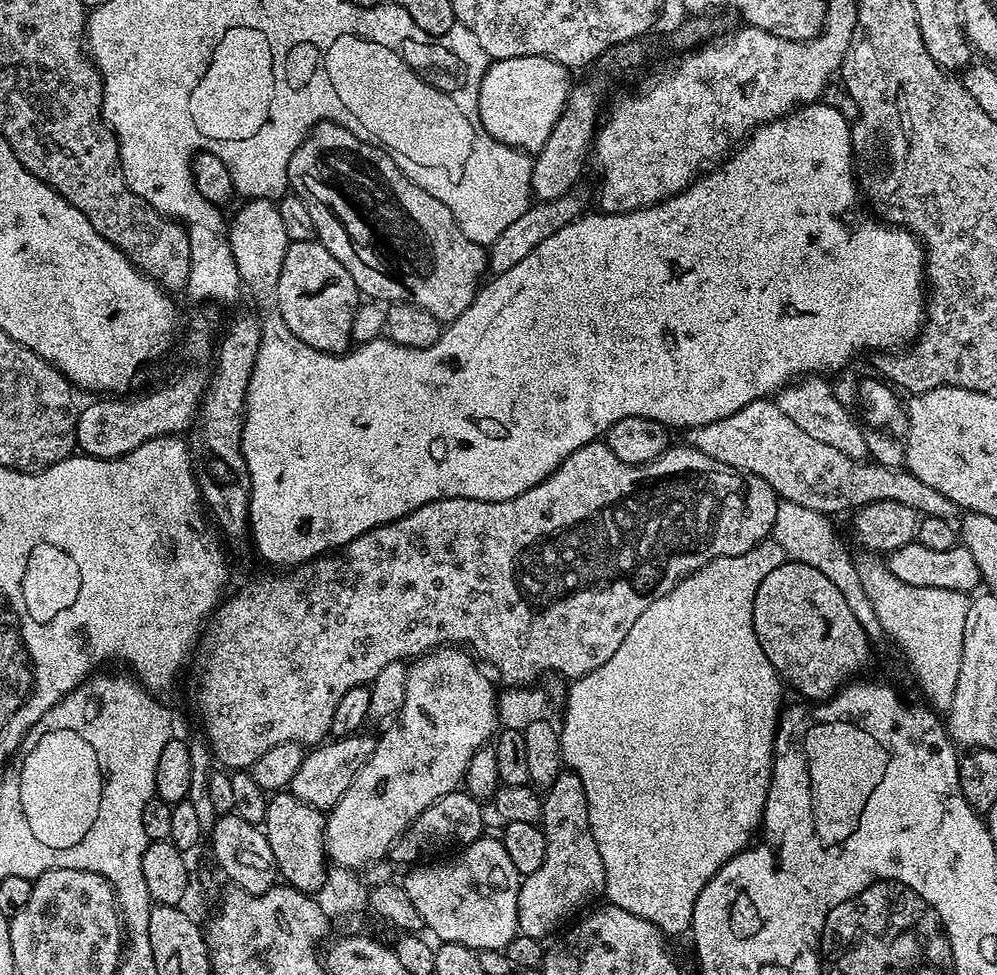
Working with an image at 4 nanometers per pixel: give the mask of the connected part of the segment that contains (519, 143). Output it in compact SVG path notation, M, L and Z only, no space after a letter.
M523 56L522 58L506 58L505 60L492 60L478 90L478 106L476 115L480 124L491 134L499 144L508 148L518 148L521 152L535 154L546 146L546 138L550 138L550 130L558 122L562 110L568 107L568 93L572 91L573 81L568 81L569 69L561 68L545 56Z

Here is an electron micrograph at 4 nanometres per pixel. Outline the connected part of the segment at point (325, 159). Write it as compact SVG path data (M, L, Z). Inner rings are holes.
M324 120L321 124L313 126L312 131L298 146L298 150L294 150L294 154L288 163L288 182L291 191L300 196L302 202L306 202L306 210L310 210L310 218L314 218L319 242L324 244L326 250L346 270L350 270L350 278L354 278L356 289L365 297L376 302L413 304L422 310L430 310L430 314L434 314L434 318L438 318L442 322L451 322L458 319L462 310L466 310L466 306L470 306L470 302L480 291L482 287L480 275L486 272L488 268L488 257L485 249L481 245L470 242L470 238L466 238L466 234L462 234L462 230L458 230L454 214L450 214L450 210L446 206L442 206L442 202L438 202L438 198L434 198L434 194L426 194L426 190L422 190L422 186L414 183L383 148L370 144L366 140L360 140L354 133L346 130L340 124L331 124L329 120Z

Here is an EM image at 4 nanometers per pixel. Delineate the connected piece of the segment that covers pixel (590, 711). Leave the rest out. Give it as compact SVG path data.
M769 538L746 550L744 554L734 554L733 556L723 556L722 558L714 558L710 562L706 562L704 566L698 570L694 570L686 578L682 578L679 583L681 589L688 588L691 584L696 584L699 580L724 580L724 596L728 600L680 600L680 592L667 592L662 598L658 598L650 606L646 606L646 610L642 610L642 614L638 618L638 622L634 622L634 626L630 626L630 634L626 634L626 638L622 642L622 646L618 646L618 650L614 650L614 654L610 658L610 662L602 662L602 666L598 666L598 670L594 670L585 676L579 676L577 680L571 681L566 688L566 703L564 708L564 725L559 725L560 733L560 753L564 756L565 765L574 772L578 778L582 780L582 787L586 792L586 802L589 804L589 830L593 834L594 842L597 843L598 852L601 854L603 866L605 866L605 886L607 903L618 906L622 910L630 910L630 914L638 914L638 918L646 918L646 922L650 922L654 926L658 926L661 932L671 934L671 932L687 933L692 926L692 911L694 910L694 902L698 898L698 894L702 894L702 890L706 886L706 882L710 882L710 878L714 878L714 874L718 874L718 870L730 858L734 858L745 848L749 847L752 835L757 835L758 829L761 827L764 816L764 806L766 804L766 794L770 790L770 778L772 777L772 743L776 740L776 726L782 711L782 703L780 704L780 688L782 689L782 681L775 672L771 670L763 670L764 672L748 672L748 644L750 648L750 606L754 602L754 594L758 594L758 586L762 586L762 578L766 578L766 574L770 574L770 570L774 570L778 566L782 566L786 562L784 550L773 539Z

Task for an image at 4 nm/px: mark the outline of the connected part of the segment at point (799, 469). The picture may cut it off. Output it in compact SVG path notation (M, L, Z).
M768 398L750 402L742 406L742 410L730 414L730 418L710 422L689 431L687 436L687 443L702 454L737 472L762 478L781 501L789 500L810 510L825 514L851 513L866 504L889 500L910 506L921 517L952 520L958 512L956 504L950 502L946 494L938 494L934 486L926 486L926 482L913 472L903 467L887 468L875 462L854 460L840 450L834 450L834 446L810 438L810 434L794 426L794 421L786 418L786 414L782 414L776 403Z

